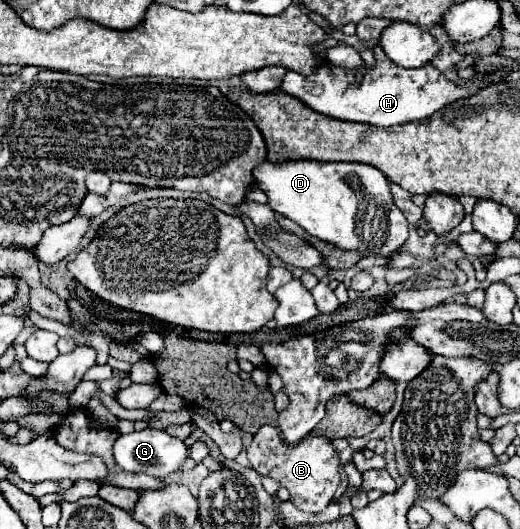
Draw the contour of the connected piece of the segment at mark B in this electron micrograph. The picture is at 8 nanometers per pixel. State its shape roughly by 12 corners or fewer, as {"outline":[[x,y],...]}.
{"outline":[[263,425],[247,447],[259,475],[309,513],[341,481],[329,439],[291,445]]}

